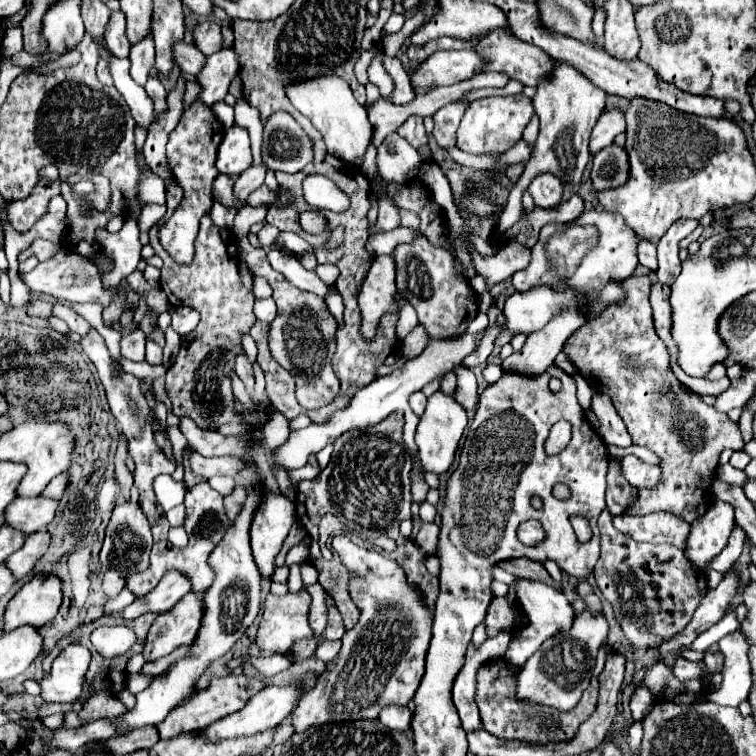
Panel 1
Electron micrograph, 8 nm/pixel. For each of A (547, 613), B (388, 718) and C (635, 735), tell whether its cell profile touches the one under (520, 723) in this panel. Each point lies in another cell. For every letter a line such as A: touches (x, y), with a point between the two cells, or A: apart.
A: touches (511, 662)
B: apart
C: apart

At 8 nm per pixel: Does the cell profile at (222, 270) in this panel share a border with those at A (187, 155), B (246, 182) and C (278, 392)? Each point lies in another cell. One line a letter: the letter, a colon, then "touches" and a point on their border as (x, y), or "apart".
A: touches (194, 244)
B: apart
C: touches (251, 325)

